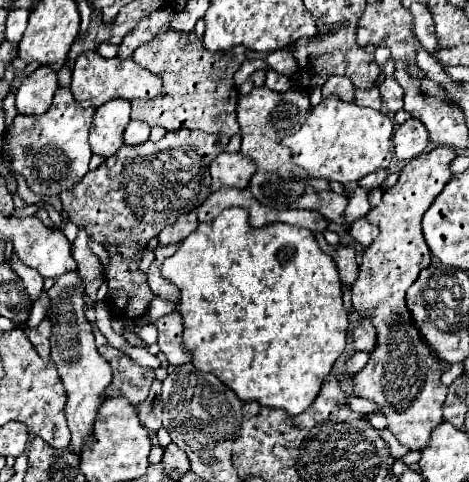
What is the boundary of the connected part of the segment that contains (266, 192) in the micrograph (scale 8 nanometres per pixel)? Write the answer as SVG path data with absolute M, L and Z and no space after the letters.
M268 87L252 89L248 95L240 97L238 101L238 123L242 131L242 145L240 153L254 159L256 173L252 175L248 189L262 205L270 205L274 209L314 209L320 211L326 219L334 223L344 223L344 209L348 199L344 195L332 193L328 181L318 181L314 177L306 177L304 169L298 169L292 163L290 149L282 147L282 139L294 133L306 121L310 113L310 97L304 89L290 89L286 93L270 91Z

